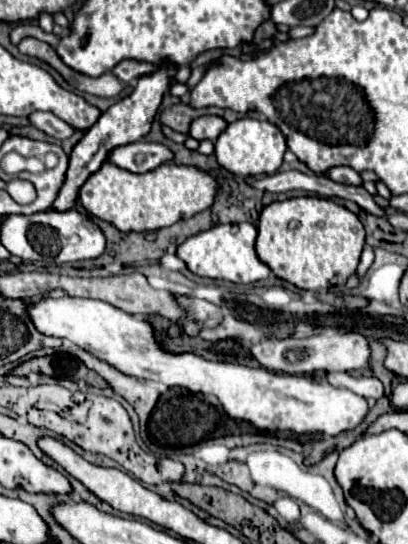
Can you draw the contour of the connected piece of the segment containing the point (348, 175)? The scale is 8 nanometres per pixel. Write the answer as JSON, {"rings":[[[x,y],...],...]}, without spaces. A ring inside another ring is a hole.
{"rings":[[[335,166],[331,170],[327,170],[327,174],[331,180],[341,182],[341,184],[351,184],[351,186],[361,186],[361,176],[359,172],[351,170],[349,166]]]}

